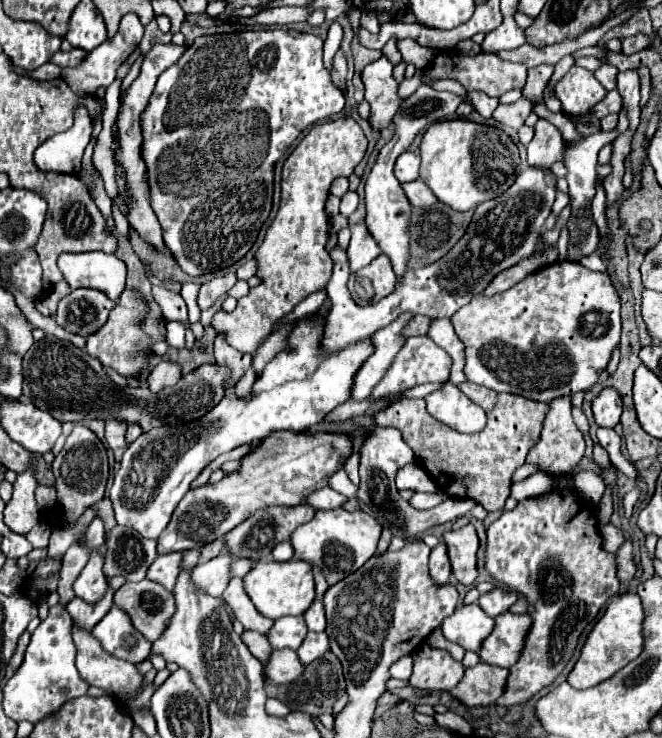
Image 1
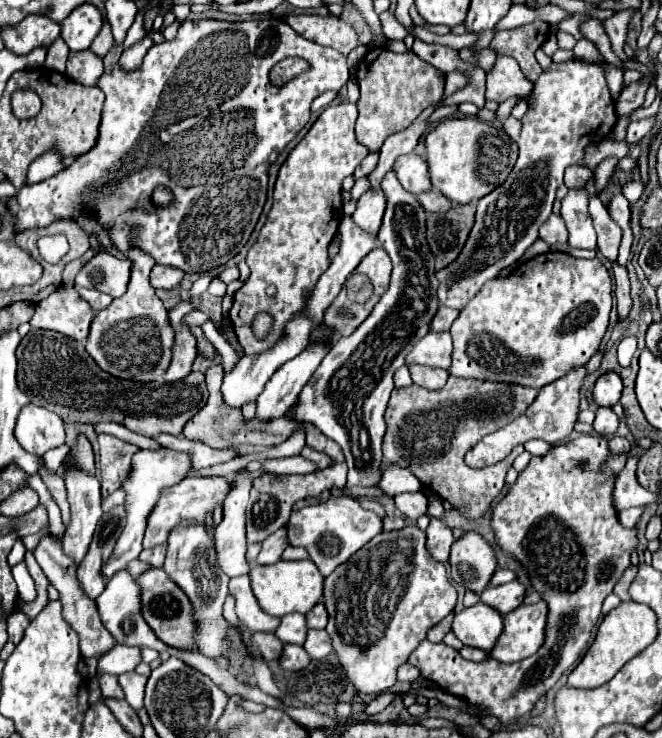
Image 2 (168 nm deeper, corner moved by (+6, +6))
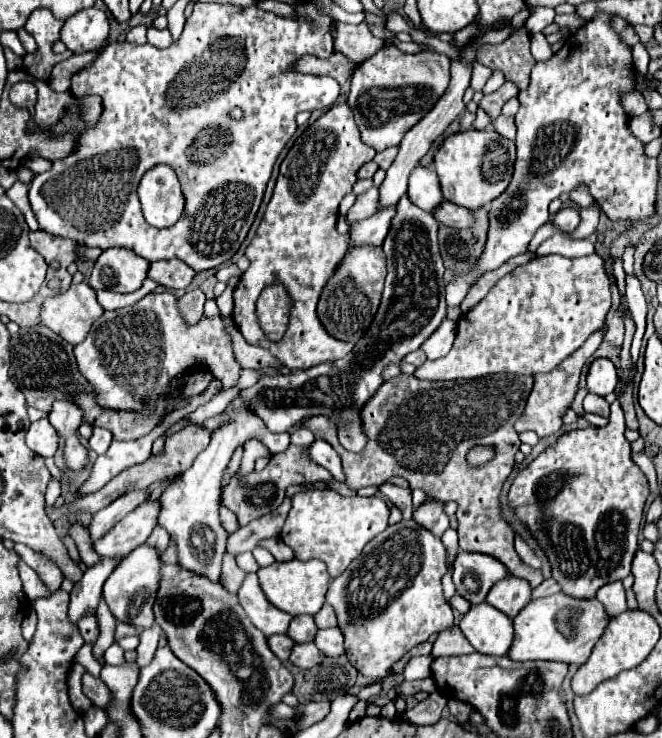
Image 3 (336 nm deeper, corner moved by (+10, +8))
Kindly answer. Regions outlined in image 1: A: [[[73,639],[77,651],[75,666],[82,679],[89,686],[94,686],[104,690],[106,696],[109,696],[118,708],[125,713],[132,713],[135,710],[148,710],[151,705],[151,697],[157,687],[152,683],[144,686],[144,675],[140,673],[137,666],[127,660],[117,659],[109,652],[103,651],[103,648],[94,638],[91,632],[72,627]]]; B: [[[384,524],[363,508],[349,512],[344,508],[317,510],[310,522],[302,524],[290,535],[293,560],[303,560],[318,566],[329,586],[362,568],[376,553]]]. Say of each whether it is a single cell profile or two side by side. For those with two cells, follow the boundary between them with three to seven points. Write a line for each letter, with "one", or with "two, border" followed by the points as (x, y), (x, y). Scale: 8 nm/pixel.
A: one
B: one

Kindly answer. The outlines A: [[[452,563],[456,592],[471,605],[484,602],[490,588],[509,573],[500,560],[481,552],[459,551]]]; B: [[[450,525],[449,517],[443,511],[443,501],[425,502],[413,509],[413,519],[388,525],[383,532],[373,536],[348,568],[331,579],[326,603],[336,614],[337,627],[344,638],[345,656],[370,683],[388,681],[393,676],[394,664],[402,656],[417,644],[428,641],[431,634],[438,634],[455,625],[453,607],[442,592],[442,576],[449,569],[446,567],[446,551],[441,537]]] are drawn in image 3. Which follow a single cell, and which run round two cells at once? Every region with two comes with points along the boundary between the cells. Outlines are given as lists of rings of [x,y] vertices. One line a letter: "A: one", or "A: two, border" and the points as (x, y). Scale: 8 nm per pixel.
A: one
B: two, border (413, 518), (420, 526), (425, 527), (432, 534), (440, 538)

